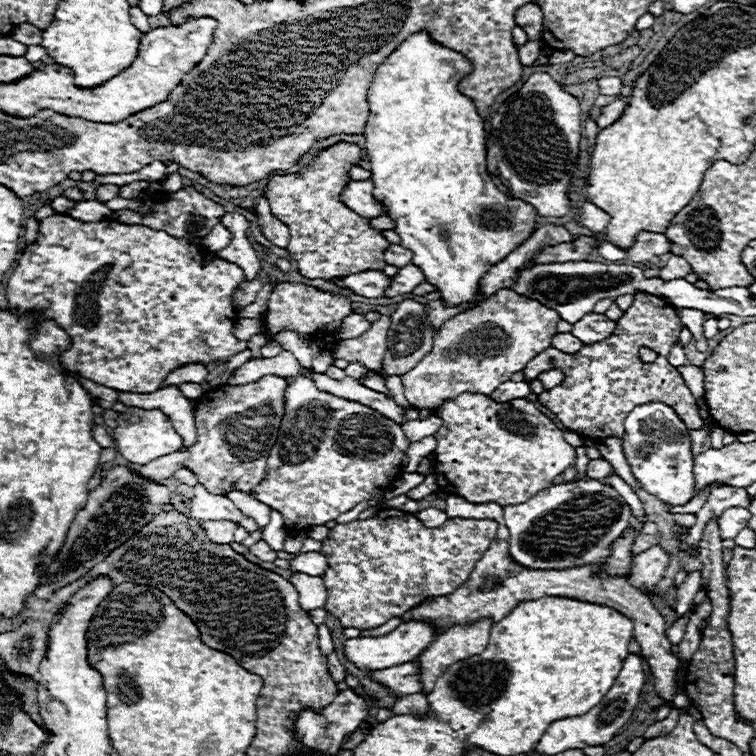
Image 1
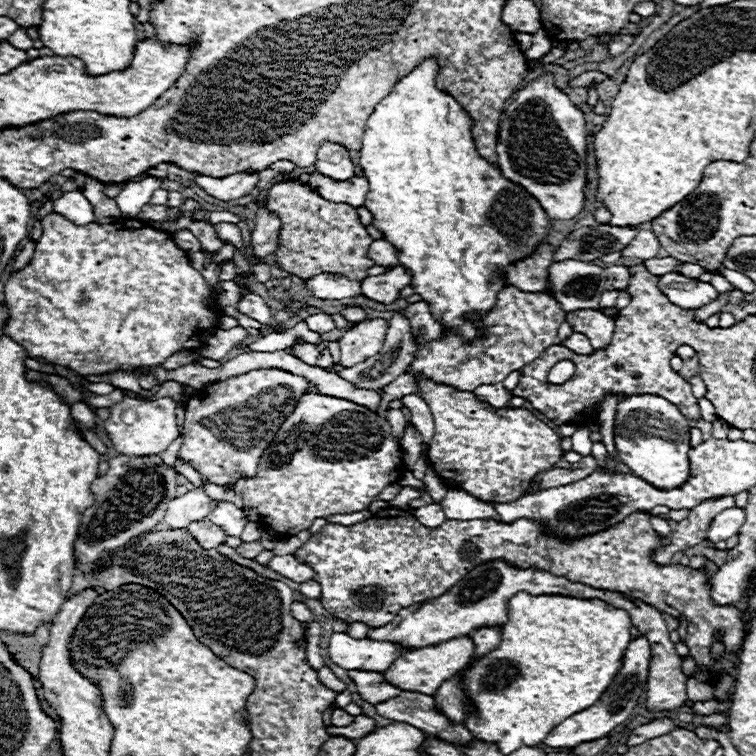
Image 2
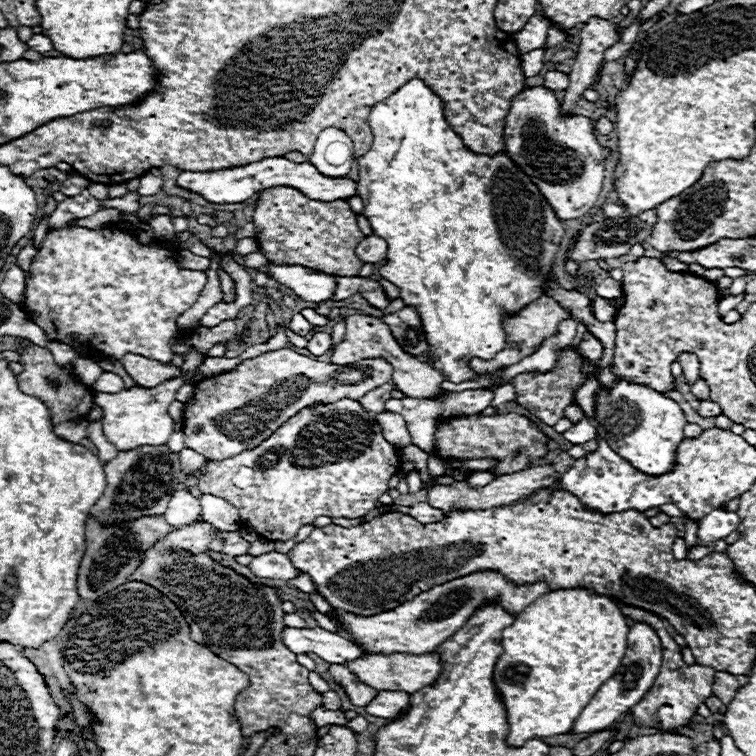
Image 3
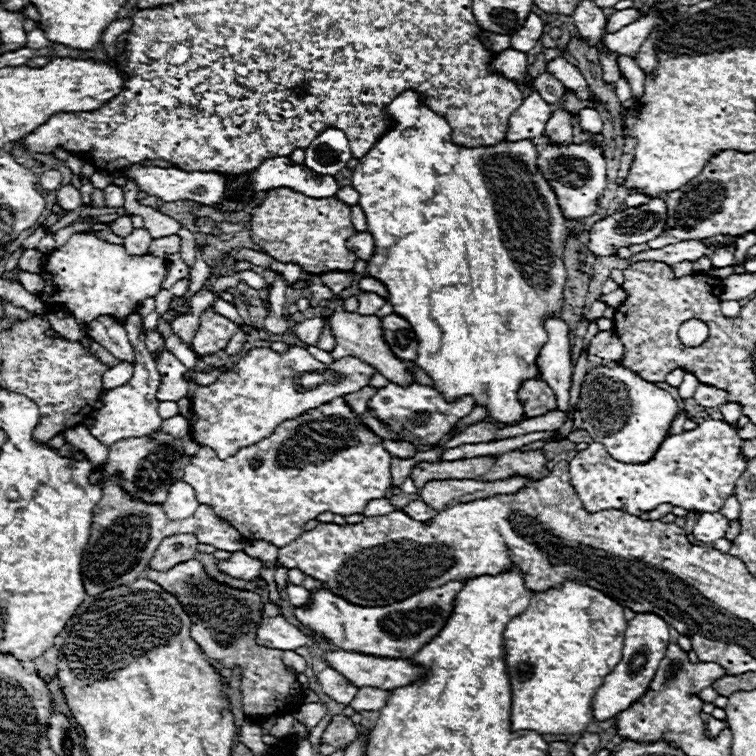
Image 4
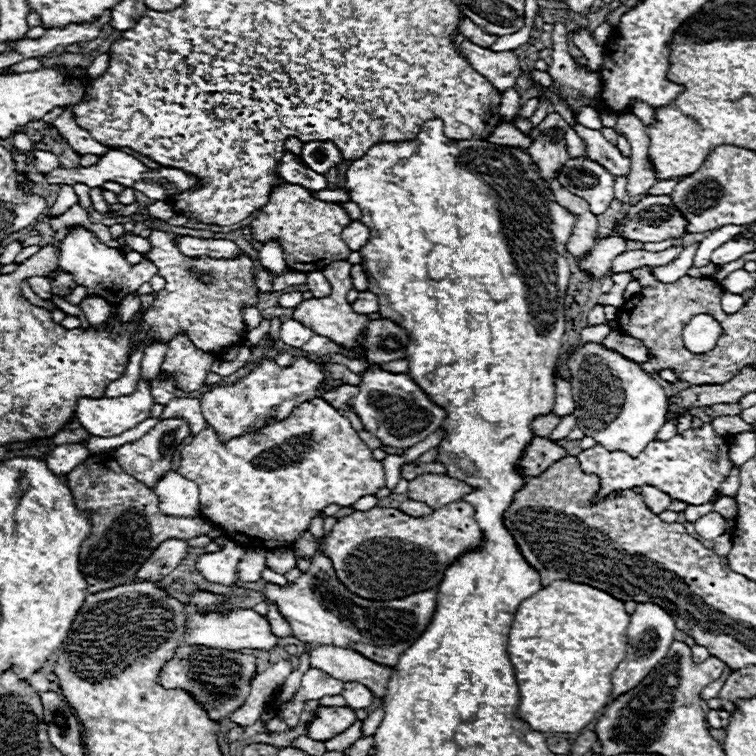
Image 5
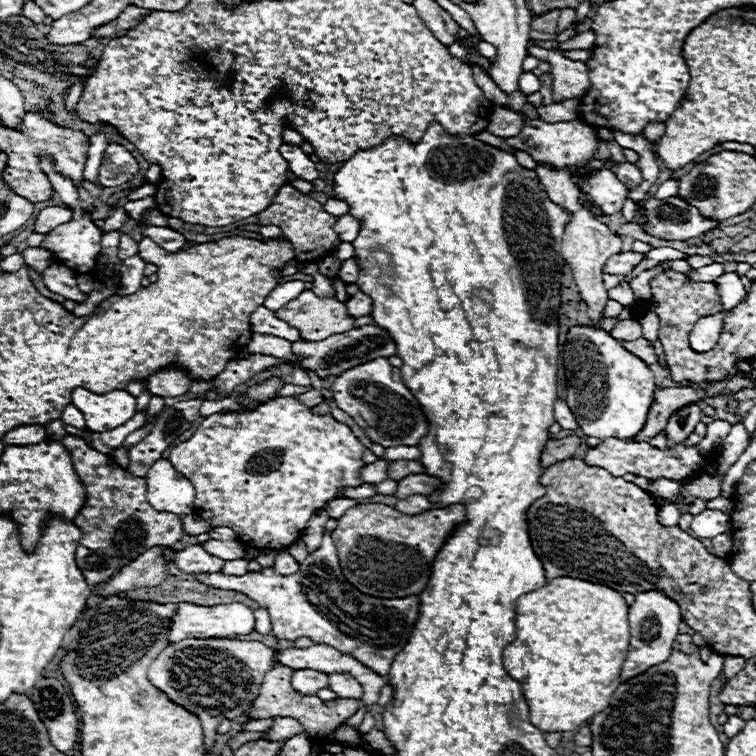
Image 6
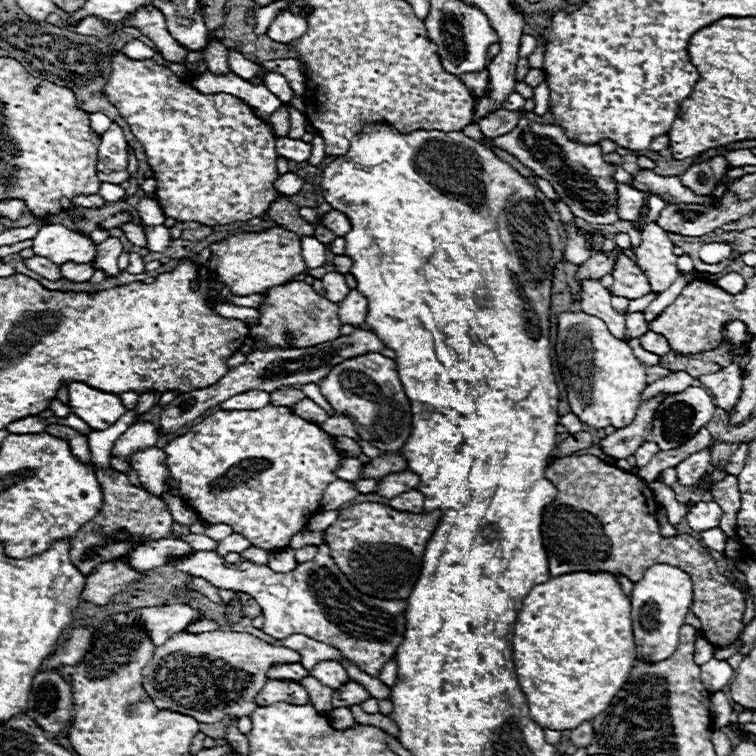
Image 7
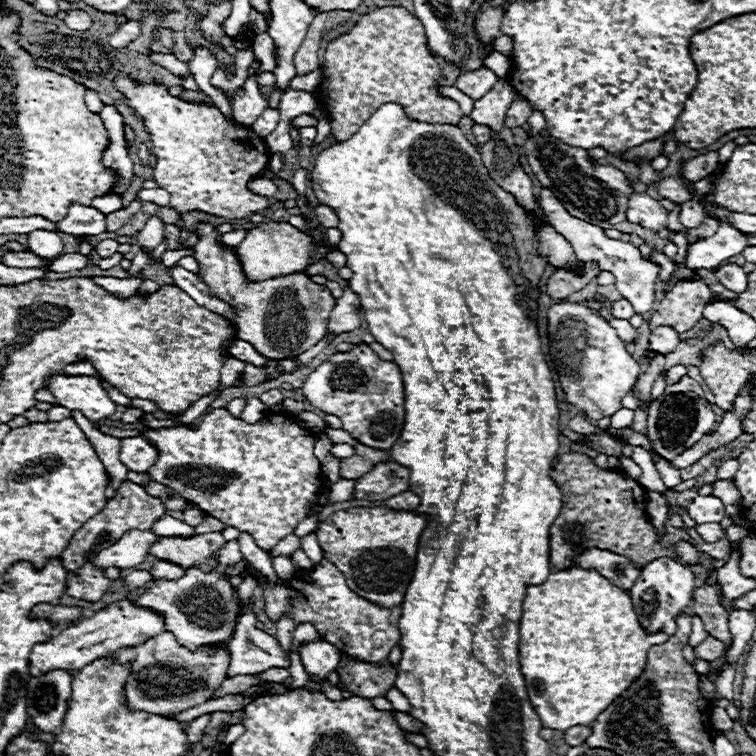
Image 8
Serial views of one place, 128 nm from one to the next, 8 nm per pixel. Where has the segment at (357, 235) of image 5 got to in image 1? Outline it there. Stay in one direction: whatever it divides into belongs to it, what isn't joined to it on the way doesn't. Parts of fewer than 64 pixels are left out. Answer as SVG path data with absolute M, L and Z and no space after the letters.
M390 244L388 254L384 254L386 264L390 264L390 266L398 266L398 268L410 264L412 258L414 258L414 254L412 254L408 248L402 248L400 244Z

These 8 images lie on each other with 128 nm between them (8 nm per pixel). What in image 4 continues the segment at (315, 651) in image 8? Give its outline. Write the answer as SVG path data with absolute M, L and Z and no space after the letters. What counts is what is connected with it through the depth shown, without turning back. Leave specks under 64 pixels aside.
M360 688L360 696L356 696L356 704L352 704L354 710L368 710L376 712L382 710L388 700L388 692L380 688Z

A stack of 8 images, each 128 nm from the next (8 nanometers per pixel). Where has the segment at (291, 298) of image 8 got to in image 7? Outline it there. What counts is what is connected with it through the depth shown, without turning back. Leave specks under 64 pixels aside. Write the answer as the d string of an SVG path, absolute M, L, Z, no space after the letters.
M288 282L270 288L266 296L266 304L260 306L260 324L250 328L250 336L262 336L268 344L278 348L308 348L340 336L342 322L338 318L338 304L316 294L306 282Z

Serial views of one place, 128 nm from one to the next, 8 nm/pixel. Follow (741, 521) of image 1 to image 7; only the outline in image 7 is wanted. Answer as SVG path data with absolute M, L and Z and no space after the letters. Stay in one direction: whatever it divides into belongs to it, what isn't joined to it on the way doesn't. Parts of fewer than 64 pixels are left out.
M696 502L686 516L688 526L694 532L704 532L704 530L710 530L710 528L718 528L720 518L722 518L722 510L716 502Z

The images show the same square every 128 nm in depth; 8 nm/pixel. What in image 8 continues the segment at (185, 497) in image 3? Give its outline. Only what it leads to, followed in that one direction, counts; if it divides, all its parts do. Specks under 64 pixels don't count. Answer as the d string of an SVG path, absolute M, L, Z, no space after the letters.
M142 436L122 438L120 462L126 464L128 470L146 474L146 472L150 472L152 464L156 464L156 460L158 460L158 450L150 440L146 440Z

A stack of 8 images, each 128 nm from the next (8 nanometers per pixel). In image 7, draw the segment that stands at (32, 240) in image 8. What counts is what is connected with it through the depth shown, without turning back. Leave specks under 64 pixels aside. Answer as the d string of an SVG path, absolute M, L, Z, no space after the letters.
M66 226L42 228L34 238L32 250L36 256L44 256L54 264L82 264L92 262L96 256L96 244L90 240L90 236Z

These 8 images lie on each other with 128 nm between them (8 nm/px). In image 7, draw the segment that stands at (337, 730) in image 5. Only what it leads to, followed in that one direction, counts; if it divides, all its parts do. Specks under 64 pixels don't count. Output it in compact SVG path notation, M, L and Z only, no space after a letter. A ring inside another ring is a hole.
M268 678L264 688L258 692L256 696L256 704L258 706L270 706L274 702L286 702L286 704L310 704L310 696L308 692L296 684L296 682L288 682L288 680L276 680L276 678ZM348 682L344 688L340 688L340 692L334 692L332 696L332 708L350 708L354 704L362 704L364 700L368 700L370 694L356 682Z

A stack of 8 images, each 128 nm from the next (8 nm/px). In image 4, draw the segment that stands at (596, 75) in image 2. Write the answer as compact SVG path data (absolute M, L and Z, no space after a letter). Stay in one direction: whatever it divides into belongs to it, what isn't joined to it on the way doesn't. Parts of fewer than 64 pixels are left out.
M542 72L536 80L532 80L532 88L538 90L544 96L544 100L548 100L550 104L560 102L564 96L564 90L566 90L564 84L560 80L556 80L550 72Z

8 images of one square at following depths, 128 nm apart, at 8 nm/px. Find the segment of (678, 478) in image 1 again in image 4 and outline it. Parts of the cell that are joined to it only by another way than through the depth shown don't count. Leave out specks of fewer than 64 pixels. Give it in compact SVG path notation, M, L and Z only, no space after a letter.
M622 366L590 368L582 382L578 406L584 418L584 430L592 440L604 444L612 458L628 464L650 462L680 412L678 402L666 390L660 390L656 384L642 380L636 372Z

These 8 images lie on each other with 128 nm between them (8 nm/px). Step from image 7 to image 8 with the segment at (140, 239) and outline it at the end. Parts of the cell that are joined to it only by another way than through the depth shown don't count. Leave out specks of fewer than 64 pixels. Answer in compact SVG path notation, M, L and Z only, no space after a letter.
M132 202L130 206L126 206L126 208L122 208L122 210L114 212L114 214L108 214L108 216L106 216L108 230L110 230L110 232L120 230L120 228L122 228L130 218L132 218L132 214L140 210L140 206L142 206L142 202Z

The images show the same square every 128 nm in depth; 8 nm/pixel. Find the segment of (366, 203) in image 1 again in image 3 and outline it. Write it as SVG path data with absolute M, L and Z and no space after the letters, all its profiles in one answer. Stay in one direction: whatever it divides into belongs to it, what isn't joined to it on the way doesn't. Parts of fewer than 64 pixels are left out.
M266 158L266 160L254 162L254 164L246 164L246 166L230 168L230 170L218 170L218 172L182 172L176 182L178 182L178 186L198 192L208 202L214 202L214 204L238 204L238 202L248 200L254 192L268 190L274 186L290 186L290 188L304 192L308 198L322 200L322 202L348 200L348 198L356 196L356 188L358 188L358 184L350 178L330 180L328 176L320 174L310 162L294 164L286 158Z

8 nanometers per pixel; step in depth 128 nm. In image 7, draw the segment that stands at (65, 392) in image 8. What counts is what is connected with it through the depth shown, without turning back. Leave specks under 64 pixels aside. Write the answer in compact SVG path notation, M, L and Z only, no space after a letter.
M84 382L68 384L68 398L70 410L92 430L106 430L126 414L126 408L118 394L90 388Z

